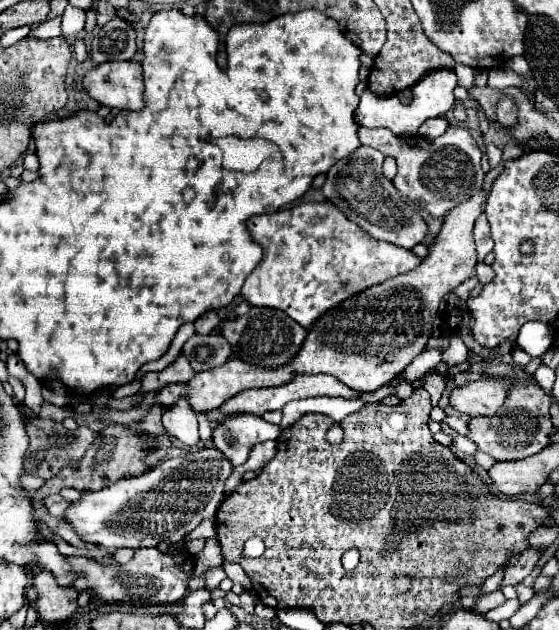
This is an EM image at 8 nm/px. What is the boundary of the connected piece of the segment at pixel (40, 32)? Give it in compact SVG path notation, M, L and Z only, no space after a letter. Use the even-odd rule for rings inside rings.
M60 18L46 20L46 22L42 22L42 24L32 26L30 36L32 36L32 38L38 38L38 40L48 40L48 38L60 36Z

